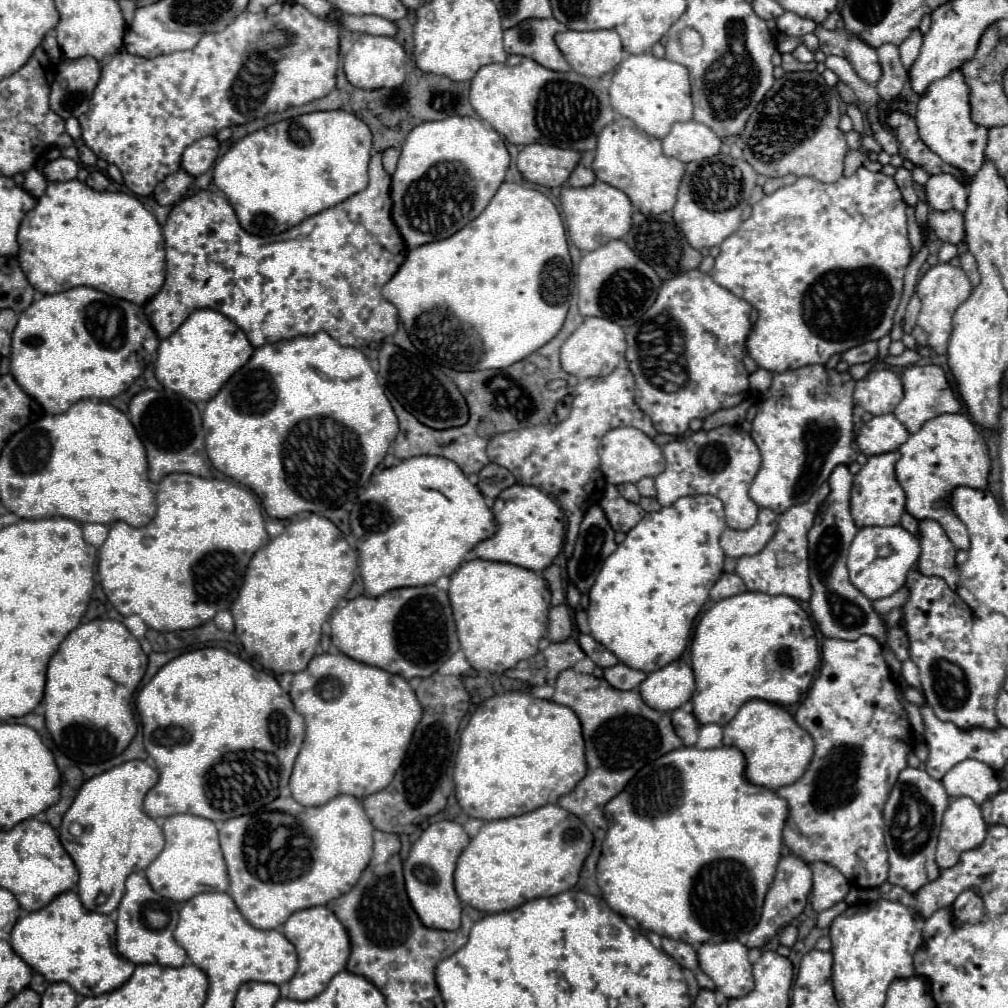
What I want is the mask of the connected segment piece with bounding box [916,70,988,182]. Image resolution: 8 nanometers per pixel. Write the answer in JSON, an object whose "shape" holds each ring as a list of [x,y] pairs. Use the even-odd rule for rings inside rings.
{"shape":[[[960,70],[950,72],[946,78],[936,80],[930,84],[930,88],[920,96],[918,102],[918,114],[916,114],[916,126],[922,142],[936,152],[946,164],[962,170],[970,182],[974,174],[980,170],[984,162],[984,148],[988,130],[980,124],[974,124],[970,118],[970,102],[968,102],[968,86],[964,82],[964,76]]]}

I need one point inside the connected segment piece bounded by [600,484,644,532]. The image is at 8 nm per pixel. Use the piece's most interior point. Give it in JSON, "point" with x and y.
{"point":[623,515]}

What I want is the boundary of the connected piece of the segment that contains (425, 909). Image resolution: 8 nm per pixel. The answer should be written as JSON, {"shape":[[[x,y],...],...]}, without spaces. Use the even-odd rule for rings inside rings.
{"shape":[[[440,820],[430,824],[422,836],[414,842],[412,852],[404,862],[404,878],[406,878],[406,892],[414,910],[418,912],[422,924],[428,928],[440,930],[456,930],[460,926],[462,904],[454,890],[454,868],[456,860],[462,850],[468,846],[470,838],[464,828],[452,820]]]}

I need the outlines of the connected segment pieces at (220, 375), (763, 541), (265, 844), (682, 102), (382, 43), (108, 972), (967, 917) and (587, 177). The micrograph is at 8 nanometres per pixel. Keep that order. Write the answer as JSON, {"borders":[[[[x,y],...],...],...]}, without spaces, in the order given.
{"borders":[[[[210,308],[194,310],[172,336],[160,342],[154,374],[164,388],[194,402],[208,402],[216,396],[222,384],[246,364],[252,352],[254,348],[246,334],[232,320]]],[[[762,508],[758,512],[756,524],[750,530],[740,532],[740,530],[726,528],[720,536],[720,546],[726,552],[726,556],[732,556],[732,558],[758,554],[768,544],[768,540],[774,536],[776,524],[778,524],[778,514]]],[[[288,796],[270,802],[256,814],[230,818],[220,828],[220,846],[230,876],[230,896],[254,928],[278,928],[294,912],[328,904],[358,882],[372,856],[372,832],[374,826],[354,796],[336,796],[318,808],[300,806]]],[[[652,54],[628,56],[614,72],[610,84],[610,106],[620,116],[630,118],[642,132],[656,138],[664,138],[670,132],[672,124],[694,120],[690,82],[690,70],[678,62],[656,58]]],[[[360,36],[350,52],[344,56],[344,72],[352,86],[362,90],[378,90],[378,88],[396,88],[404,82],[404,48],[386,36]]],[[[64,892],[46,908],[22,916],[12,928],[10,944],[48,982],[66,982],[82,996],[112,992],[134,972],[134,964],[116,950],[116,924],[112,918],[86,910],[74,892]]],[[[964,890],[958,900],[952,904],[952,914],[954,914],[954,924],[976,924],[982,920],[984,914],[984,904],[982,900],[972,892]]],[[[582,152],[582,158],[578,162],[578,166],[574,168],[574,172],[570,174],[568,178],[568,184],[574,186],[574,188],[580,188],[580,186],[590,186],[594,184],[596,176],[592,172],[592,160],[594,160],[594,152]]]]}

